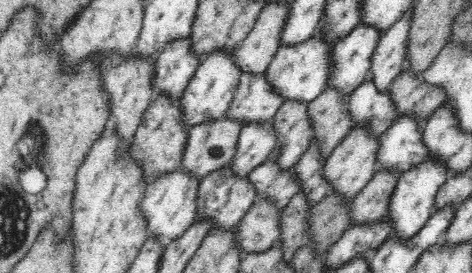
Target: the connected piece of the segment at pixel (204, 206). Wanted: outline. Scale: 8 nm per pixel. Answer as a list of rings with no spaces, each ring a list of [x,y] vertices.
[[[232,164],[220,166],[208,172],[200,180],[200,194],[198,194],[198,218],[212,218],[212,228],[232,228],[242,224],[244,216],[250,212],[254,202],[258,200],[258,192],[248,176],[238,176]]]

